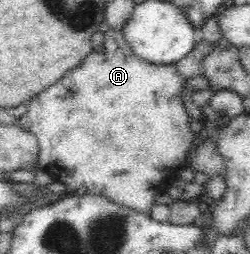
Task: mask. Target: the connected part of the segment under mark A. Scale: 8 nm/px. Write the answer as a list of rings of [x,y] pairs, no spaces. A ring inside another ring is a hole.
[[[110,29],[105,33],[104,39],[105,49],[103,49],[103,53],[93,50],[91,57],[87,57],[87,61],[83,61],[83,65],[79,65],[77,69],[71,69],[63,79],[49,85],[45,91],[41,91],[37,97],[33,97],[29,101],[27,113],[22,118],[18,118],[18,126],[35,134],[39,148],[36,169],[45,171],[53,180],[65,184],[69,191],[79,191],[79,195],[83,195],[83,193],[87,193],[87,195],[97,194],[115,204],[131,208],[133,211],[149,214],[155,204],[155,196],[165,190],[167,179],[179,175],[183,161],[187,157],[187,151],[193,145],[195,134],[189,126],[191,118],[184,106],[184,94],[182,92],[187,87],[188,80],[183,77],[183,74],[179,72],[179,67],[175,64],[156,65],[135,55],[121,30]]]

